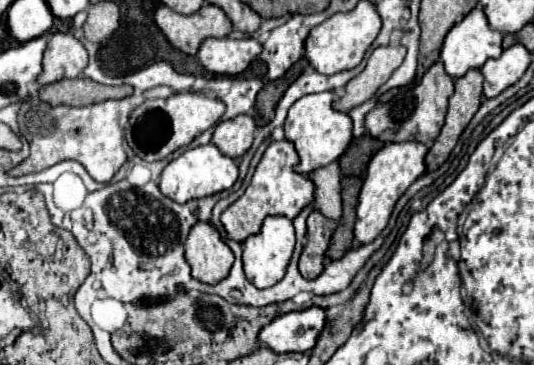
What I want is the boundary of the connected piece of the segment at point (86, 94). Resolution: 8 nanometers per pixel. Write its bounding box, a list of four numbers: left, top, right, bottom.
[40,78,132,106]

